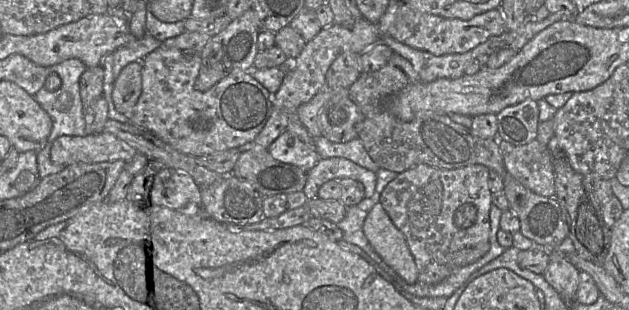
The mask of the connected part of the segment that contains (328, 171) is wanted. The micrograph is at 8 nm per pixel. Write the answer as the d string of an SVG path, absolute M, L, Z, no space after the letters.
M341 157L321 158L308 172L303 192L308 200L319 198L318 191L324 183L348 178L363 184L366 198L373 196L377 184L376 173Z

